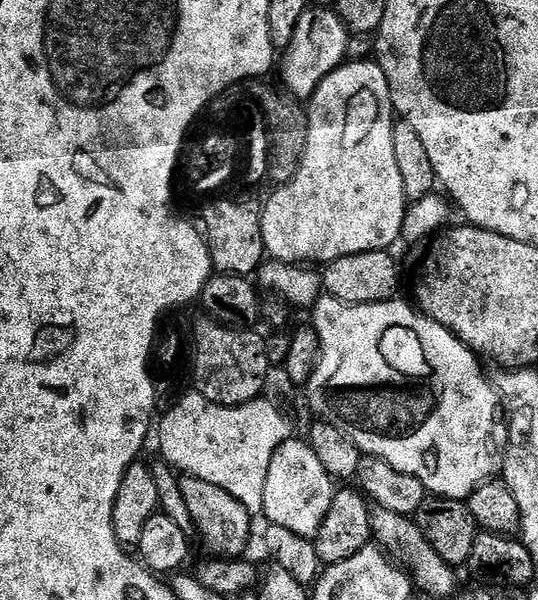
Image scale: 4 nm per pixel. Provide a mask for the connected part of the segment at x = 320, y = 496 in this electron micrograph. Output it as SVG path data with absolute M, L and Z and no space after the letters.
M290 438L282 444L274 454L274 458L270 460L270 470L266 476L266 494L264 495L263 515L268 516L268 524L290 530L299 536L307 536L315 538L318 530L322 526L322 522L326 518L332 500L336 497L338 488L334 483L334 477L326 470L326 466L322 464L315 448L307 439L296 440Z

